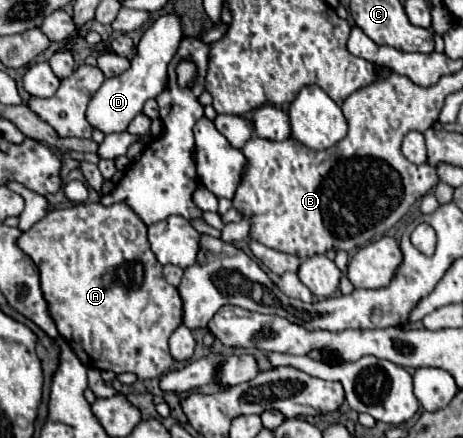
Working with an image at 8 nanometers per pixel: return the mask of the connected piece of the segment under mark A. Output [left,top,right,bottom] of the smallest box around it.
[18,203,182,379]

